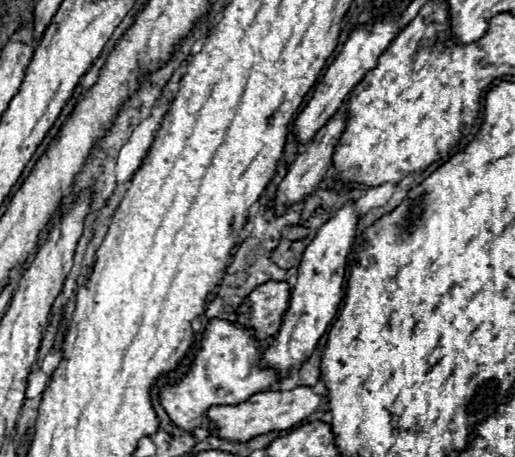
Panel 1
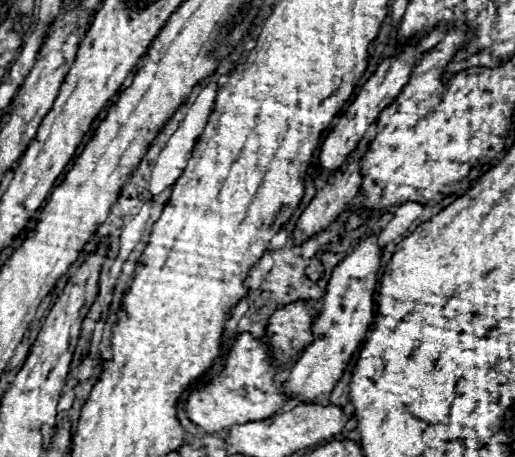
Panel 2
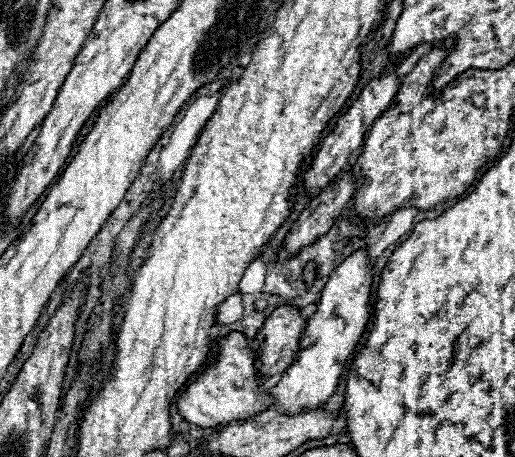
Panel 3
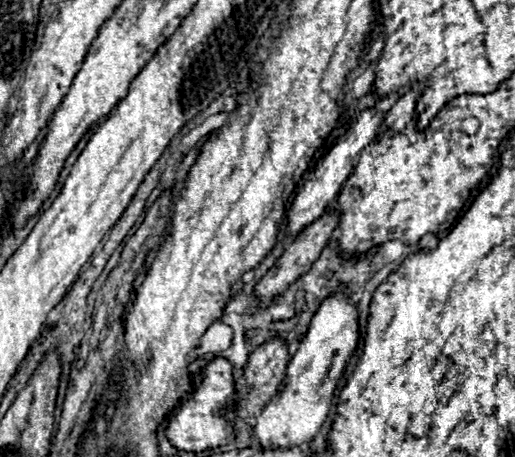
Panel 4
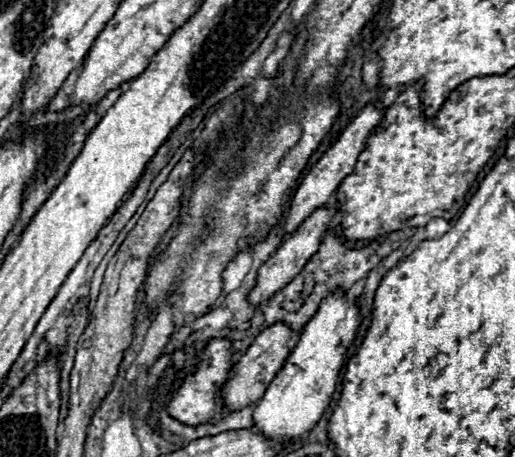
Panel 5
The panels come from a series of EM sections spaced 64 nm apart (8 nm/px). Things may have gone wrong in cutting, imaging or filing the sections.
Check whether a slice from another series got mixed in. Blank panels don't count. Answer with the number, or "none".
none

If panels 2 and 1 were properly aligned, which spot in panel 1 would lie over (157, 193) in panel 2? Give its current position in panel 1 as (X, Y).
(123, 178)

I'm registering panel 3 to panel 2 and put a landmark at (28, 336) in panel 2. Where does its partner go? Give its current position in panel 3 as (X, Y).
(28, 336)

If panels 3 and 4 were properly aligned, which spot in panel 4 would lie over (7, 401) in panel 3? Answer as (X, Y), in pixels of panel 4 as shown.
(0, 429)

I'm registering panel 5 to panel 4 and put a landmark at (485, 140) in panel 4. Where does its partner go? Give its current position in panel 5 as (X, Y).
(497, 123)

